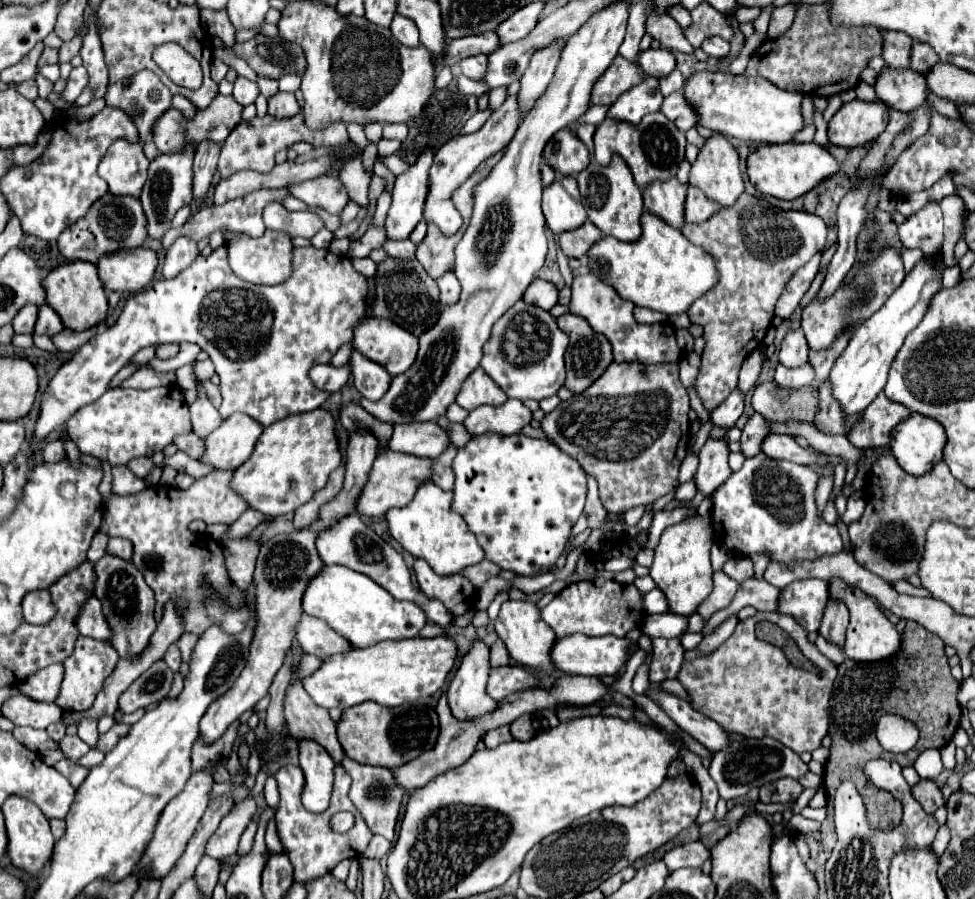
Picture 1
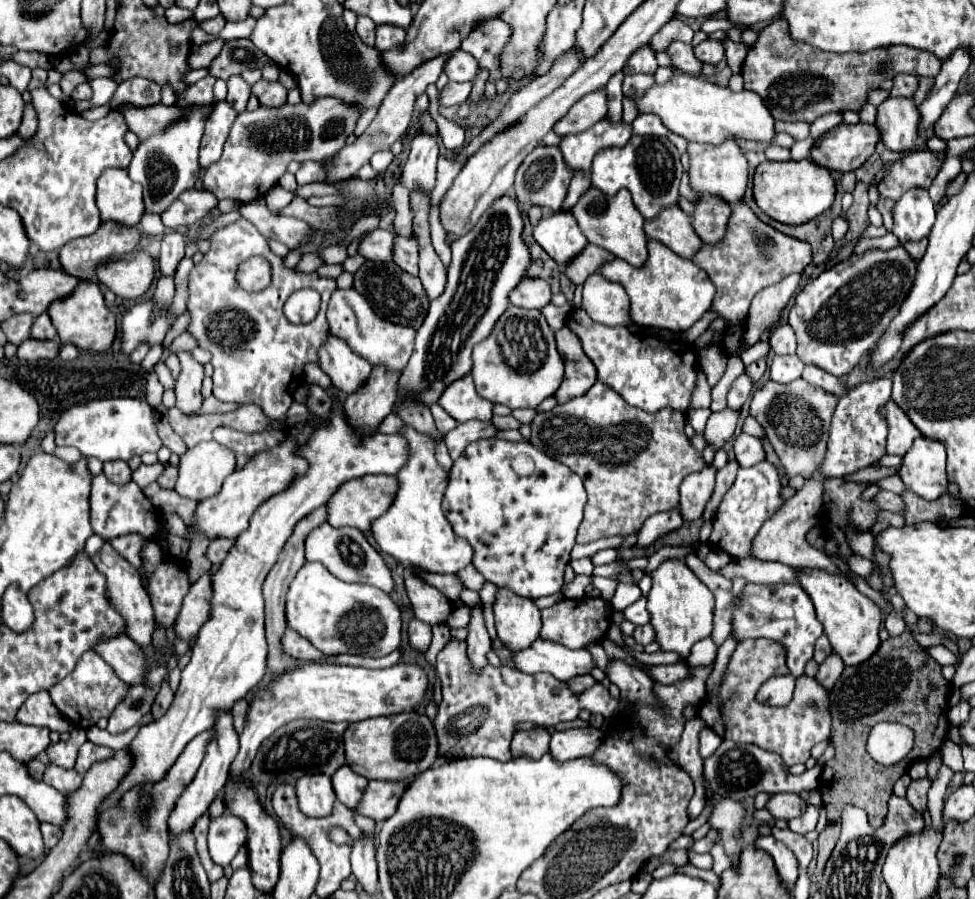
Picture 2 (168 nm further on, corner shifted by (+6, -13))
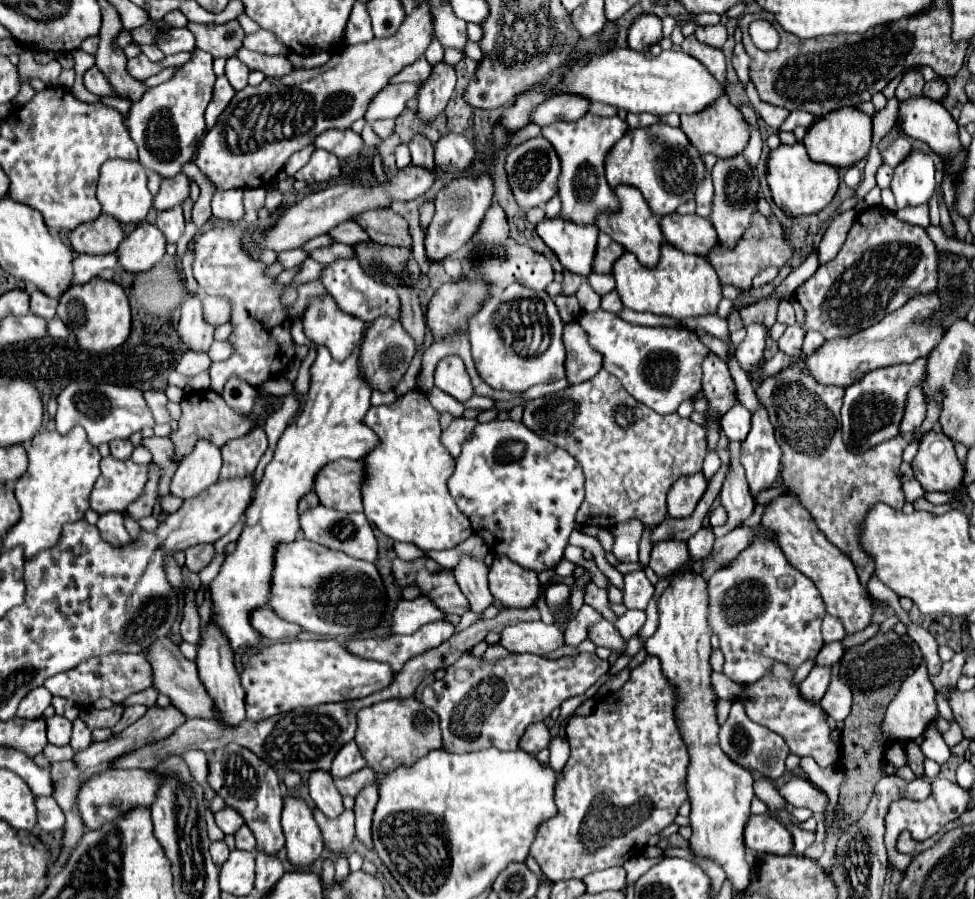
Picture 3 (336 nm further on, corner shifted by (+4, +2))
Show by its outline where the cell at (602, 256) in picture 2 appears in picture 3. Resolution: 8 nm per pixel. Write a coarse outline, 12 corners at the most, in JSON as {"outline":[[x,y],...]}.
{"outline":[[600,232],[594,272],[612,274],[624,246]]}

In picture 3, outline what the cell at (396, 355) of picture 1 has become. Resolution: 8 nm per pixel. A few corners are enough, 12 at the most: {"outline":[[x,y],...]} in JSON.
{"outline":[[356,258],[326,266],[320,280],[340,310],[370,324],[402,316],[396,290]]}

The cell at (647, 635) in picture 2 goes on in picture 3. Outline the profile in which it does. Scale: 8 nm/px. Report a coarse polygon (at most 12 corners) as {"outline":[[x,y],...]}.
{"outline":[[628,610],[614,626],[624,640],[640,632],[646,612]]}

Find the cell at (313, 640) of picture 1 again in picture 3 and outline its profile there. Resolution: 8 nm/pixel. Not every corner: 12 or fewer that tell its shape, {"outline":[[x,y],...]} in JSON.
{"outline":[[272,608],[252,612],[252,626],[268,640],[282,642],[302,632],[280,620]]}

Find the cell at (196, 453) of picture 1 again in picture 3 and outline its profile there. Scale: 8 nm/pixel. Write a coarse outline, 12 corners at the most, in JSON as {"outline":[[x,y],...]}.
{"outline":[[160,390],[144,392],[144,398],[158,424],[168,424],[166,394]]}

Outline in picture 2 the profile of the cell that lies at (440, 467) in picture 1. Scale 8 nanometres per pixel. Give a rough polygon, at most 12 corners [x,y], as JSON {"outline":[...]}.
{"outline":[[442,439],[436,443],[436,459],[446,471],[452,467]]}

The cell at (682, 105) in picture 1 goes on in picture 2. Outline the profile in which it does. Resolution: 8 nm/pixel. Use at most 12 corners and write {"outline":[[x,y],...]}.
{"outline":[[638,115],[634,135],[666,135],[656,115]]}

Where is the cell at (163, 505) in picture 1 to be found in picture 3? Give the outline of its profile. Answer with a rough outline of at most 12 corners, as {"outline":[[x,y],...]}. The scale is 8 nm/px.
{"outline":[[102,458],[90,494],[98,514],[126,510],[144,492],[148,466]]}

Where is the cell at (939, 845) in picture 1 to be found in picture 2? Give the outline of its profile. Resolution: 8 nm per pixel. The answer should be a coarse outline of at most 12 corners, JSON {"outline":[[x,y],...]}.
{"outline":[[942,765],[928,791],[934,827],[942,825],[946,787],[954,771]]}

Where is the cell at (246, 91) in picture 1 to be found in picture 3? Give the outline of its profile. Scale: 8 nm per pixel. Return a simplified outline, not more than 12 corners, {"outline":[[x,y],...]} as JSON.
{"outline":[[228,58],[226,78],[234,90],[248,84],[250,70],[238,60]]}

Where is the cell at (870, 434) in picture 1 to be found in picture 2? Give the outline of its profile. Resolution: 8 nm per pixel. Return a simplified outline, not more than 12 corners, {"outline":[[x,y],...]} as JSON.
{"outline":[[894,403],[888,419],[888,455],[906,455],[922,433]]}

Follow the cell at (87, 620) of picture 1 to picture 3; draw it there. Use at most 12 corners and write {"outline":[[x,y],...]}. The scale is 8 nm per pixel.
{"outline":[[166,636],[148,652],[152,686],[186,718],[214,718],[214,704]]}

